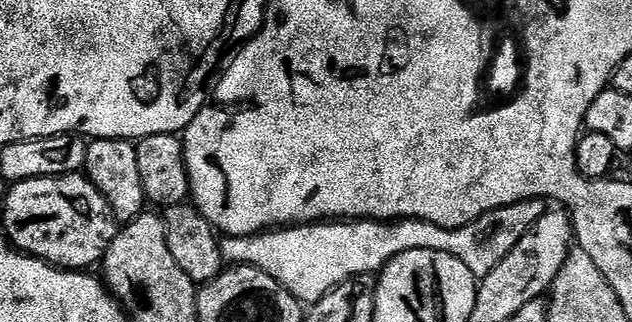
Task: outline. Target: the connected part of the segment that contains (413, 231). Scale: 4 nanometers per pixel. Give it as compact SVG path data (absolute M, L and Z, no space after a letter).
M525 199L516 201L507 207L501 207L495 211L484 213L474 223L469 223L463 227L457 227L450 231L440 225L432 225L423 219L403 219L401 221L319 221L307 223L305 225L287 225L281 229L271 229L263 231L260 235L228 235L221 240L222 262L235 267L255 267L268 277L272 277L292 297L296 297L299 303L309 305L320 301L320 297L327 295L333 287L340 285L344 281L354 278L355 275L369 275L381 272L386 264L391 263L400 253L408 253L412 249L432 249L433 251L443 251L449 255L454 255L474 274L475 279L481 281L485 275L492 273L512 249L520 242L520 237L540 221L540 217L548 210L547 200Z

